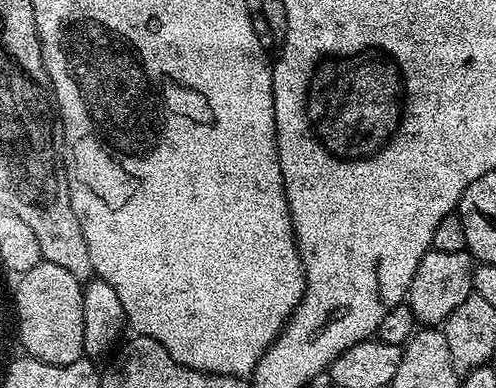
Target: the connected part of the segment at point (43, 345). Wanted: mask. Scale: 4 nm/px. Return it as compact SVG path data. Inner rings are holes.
M41 259L34 267L19 274L16 285L16 321L20 324L23 352L51 365L69 365L85 356L83 351L83 288L82 282L70 271Z

